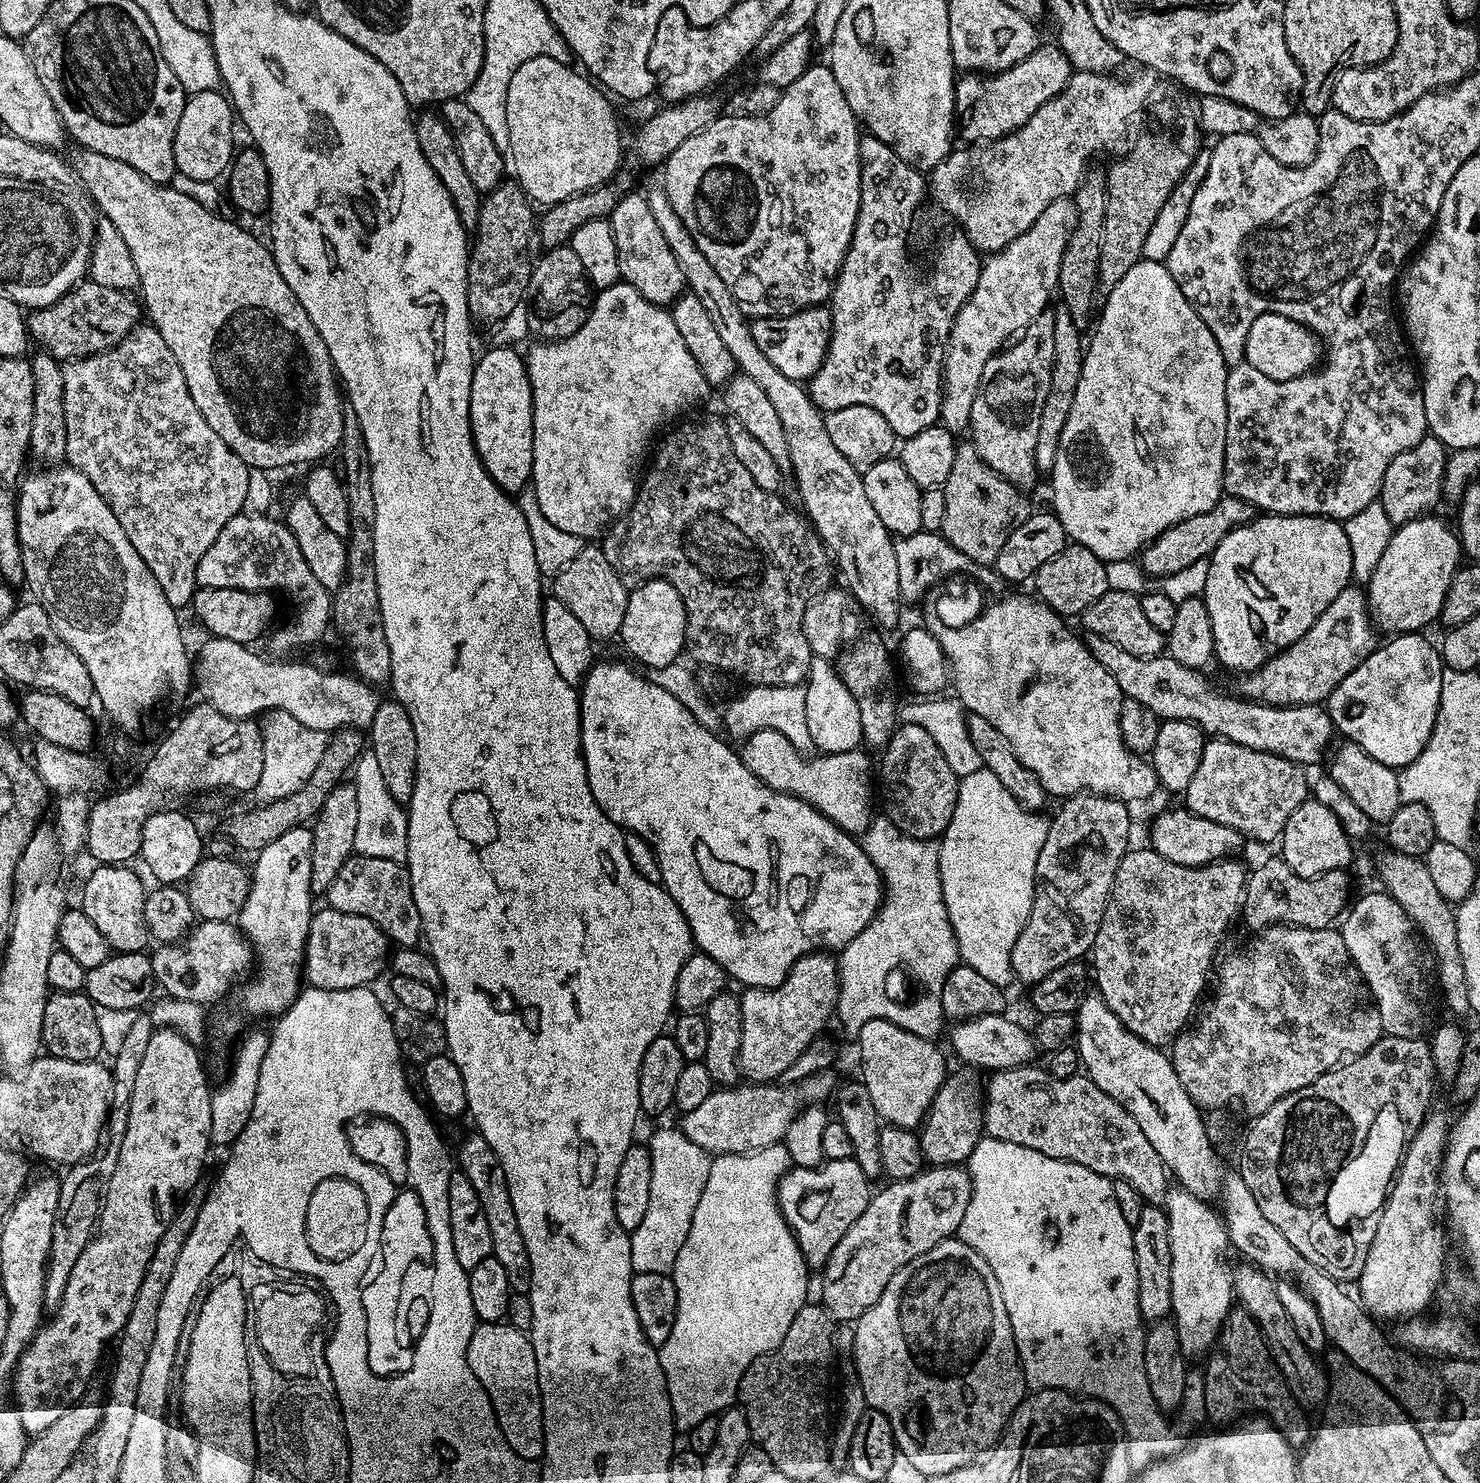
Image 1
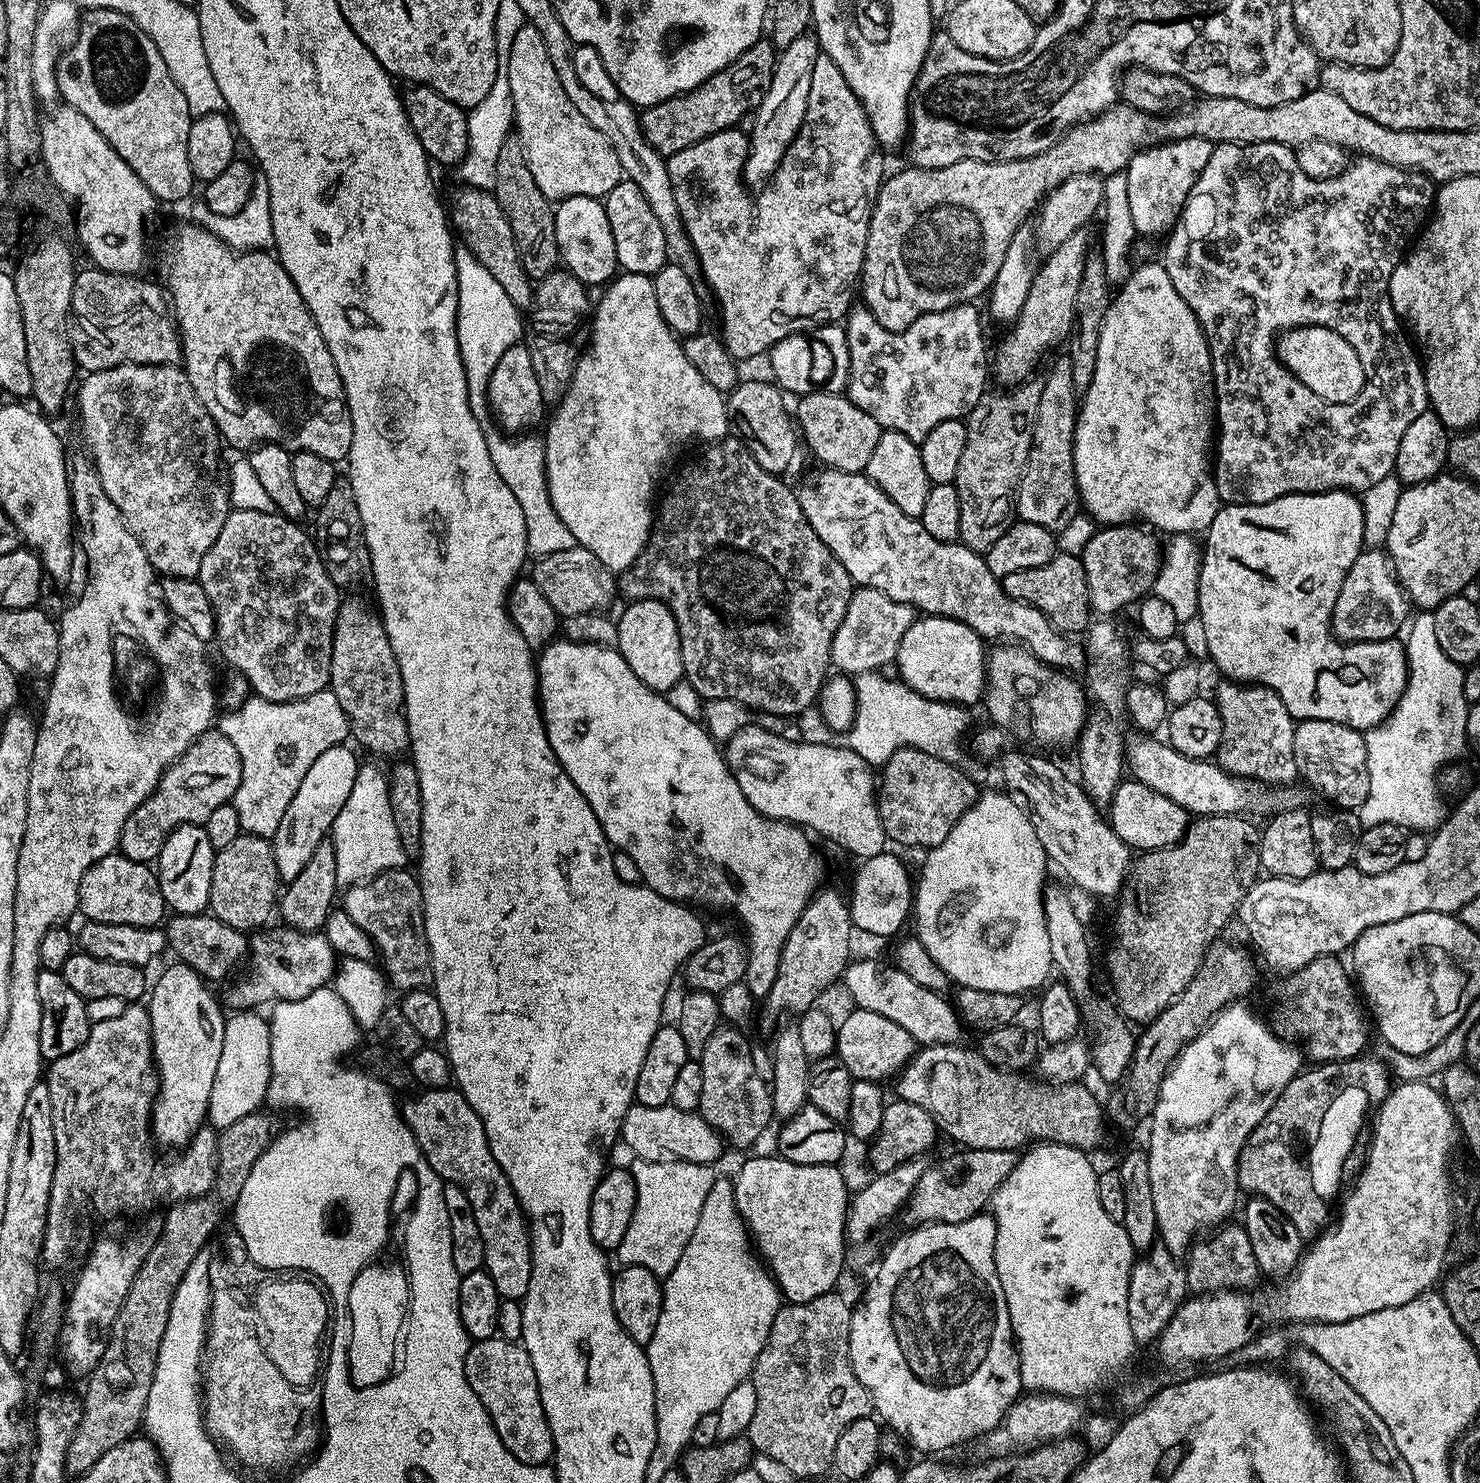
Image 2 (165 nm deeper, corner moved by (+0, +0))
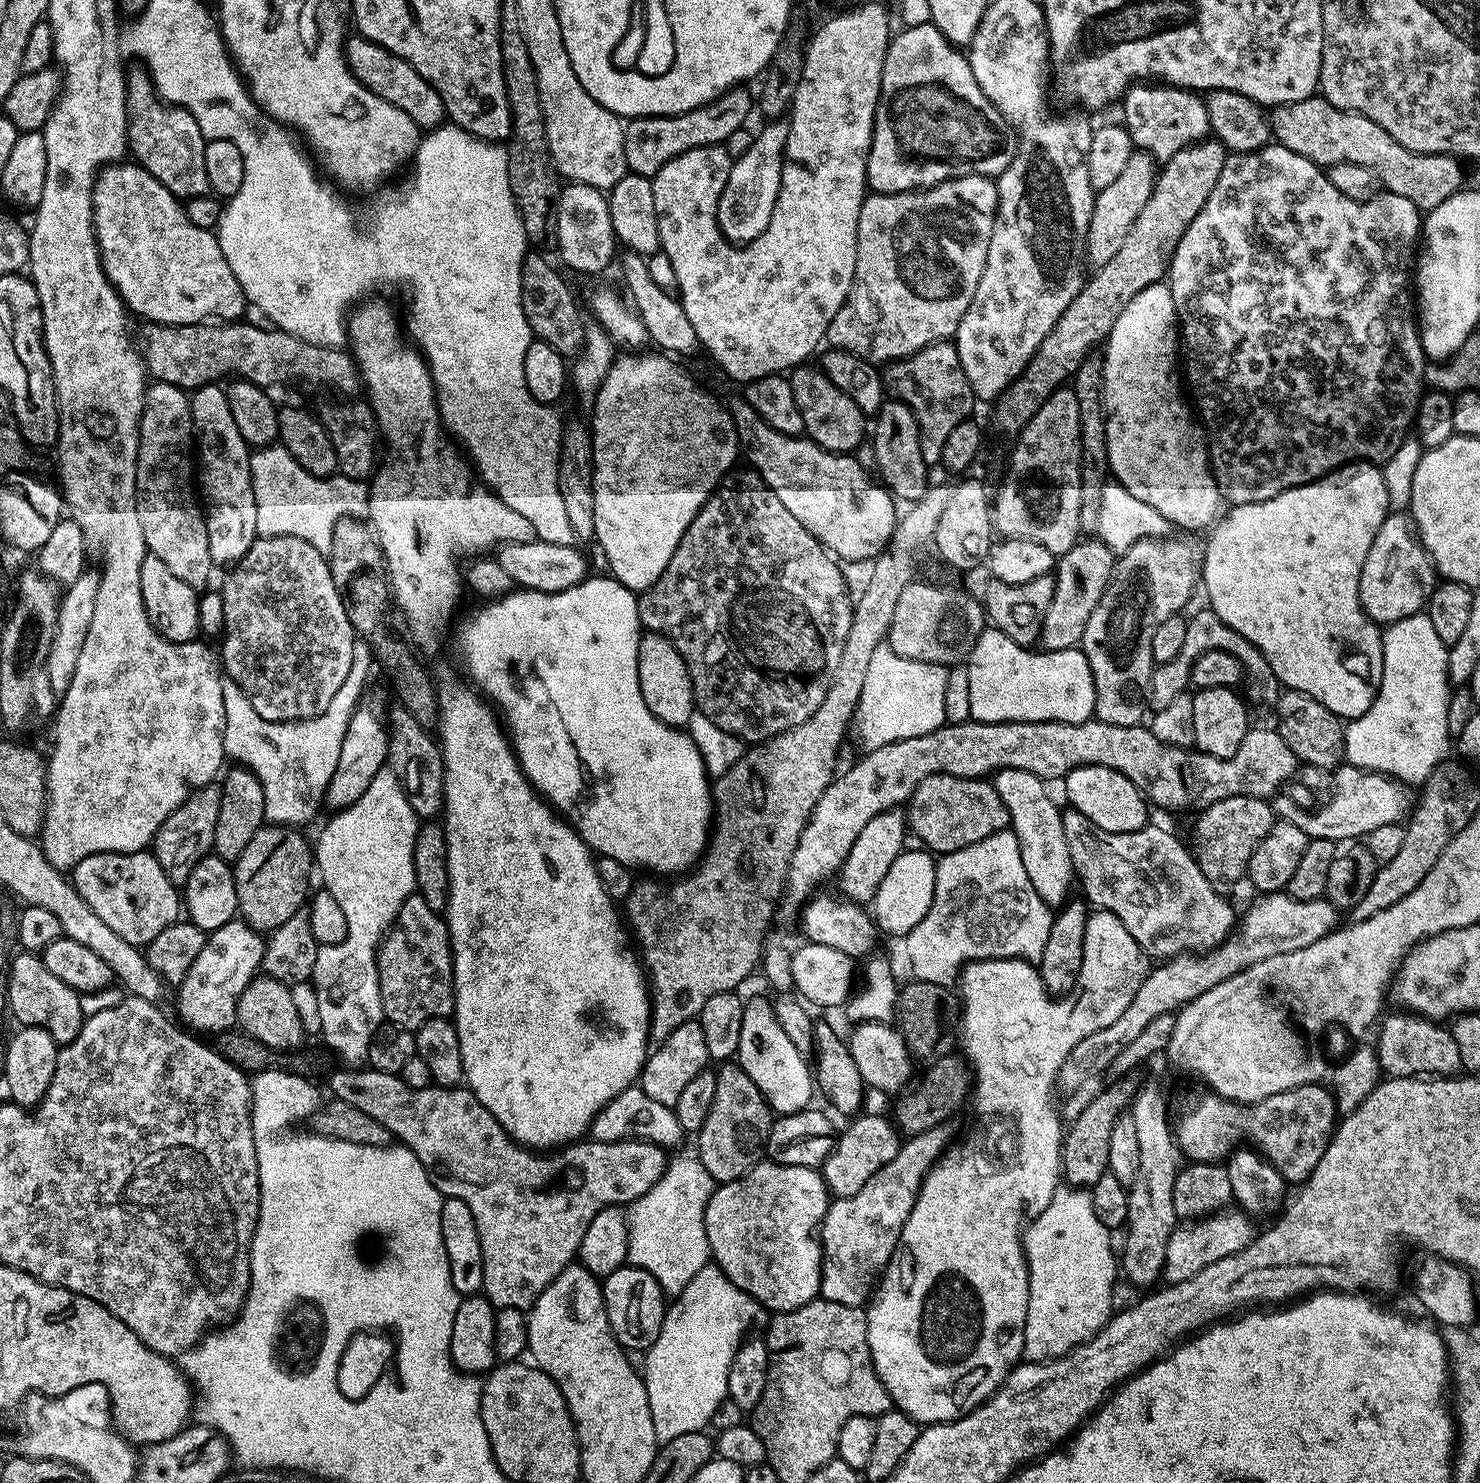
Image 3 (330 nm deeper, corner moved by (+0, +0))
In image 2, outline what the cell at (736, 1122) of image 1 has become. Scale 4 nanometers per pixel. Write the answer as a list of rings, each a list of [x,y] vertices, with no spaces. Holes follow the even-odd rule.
[[[633,1103],[620,1127],[620,1140],[638,1160],[670,1162],[685,1160],[695,1164],[715,1165],[716,1159],[726,1151],[726,1145],[709,1126],[699,1111],[678,1110],[672,1104],[666,1106],[642,1106]]]

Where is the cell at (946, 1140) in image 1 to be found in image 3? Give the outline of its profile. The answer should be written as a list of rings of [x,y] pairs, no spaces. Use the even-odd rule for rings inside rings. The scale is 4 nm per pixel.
[[[857,1115],[851,1121],[853,1124],[844,1133],[836,1136],[836,1144],[823,1162],[824,1185],[833,1197],[858,1194],[858,1190],[862,1190],[862,1186],[866,1186],[866,1182],[870,1182],[872,1175],[882,1170],[882,1166],[886,1166],[886,1162],[894,1159],[900,1149],[901,1133],[887,1115],[886,1117],[864,1115]]]

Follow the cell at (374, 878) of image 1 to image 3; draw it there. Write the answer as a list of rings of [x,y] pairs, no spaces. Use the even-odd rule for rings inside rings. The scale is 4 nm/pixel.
[[[413,894],[402,902],[396,920],[380,941],[376,969],[387,1023],[415,1030],[435,1016],[451,1017],[454,998],[448,925],[441,913],[430,910],[430,906],[422,902],[420,895]]]

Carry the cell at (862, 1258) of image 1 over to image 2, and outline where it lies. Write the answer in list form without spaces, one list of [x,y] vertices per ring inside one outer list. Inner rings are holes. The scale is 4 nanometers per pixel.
[[[975,1148],[960,1152],[946,1159],[940,1166],[925,1169],[920,1176],[906,1205],[911,1223],[957,1224],[979,1215],[989,1205],[998,1186],[1013,1172],[1020,1157],[1015,1149],[998,1151]]]

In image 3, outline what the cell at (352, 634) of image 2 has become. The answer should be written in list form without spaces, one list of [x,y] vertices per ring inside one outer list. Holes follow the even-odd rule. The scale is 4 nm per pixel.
[[[403,706],[390,712],[387,767],[404,788],[410,806],[417,817],[436,818],[444,807],[444,755],[429,729],[422,727]]]

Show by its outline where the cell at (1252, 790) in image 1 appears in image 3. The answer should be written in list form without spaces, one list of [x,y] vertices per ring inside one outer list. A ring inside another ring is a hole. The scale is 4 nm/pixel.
[[[1207,606],[1201,608],[1201,612],[1196,612],[1193,616],[1187,617],[1186,639],[1175,658],[1170,658],[1170,662],[1156,664],[1152,669],[1152,677],[1148,687],[1148,704],[1151,711],[1163,710],[1179,692],[1183,692],[1189,687],[1194,662],[1210,650],[1222,650],[1240,660],[1240,665],[1244,667],[1244,680],[1246,685],[1248,684],[1249,697],[1247,696],[1247,699],[1253,705],[1255,705],[1254,703],[1275,705],[1280,698],[1282,685],[1274,674],[1270,662],[1266,662],[1262,650],[1258,650],[1258,646],[1254,646],[1246,638],[1242,638],[1242,634],[1238,634],[1230,626],[1226,626],[1226,622],[1222,622],[1222,618],[1218,618],[1218,614],[1214,614],[1211,608]]]

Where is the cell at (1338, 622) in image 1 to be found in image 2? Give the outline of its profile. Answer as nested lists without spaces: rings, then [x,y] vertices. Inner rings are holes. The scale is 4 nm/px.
[[[1368,548],[1354,558],[1354,566],[1350,566],[1350,574],[1346,574],[1346,582],[1342,582],[1338,602],[1334,604],[1332,630],[1336,639],[1350,644],[1390,640],[1407,620],[1409,623],[1410,601],[1395,574],[1396,568],[1387,551]]]

